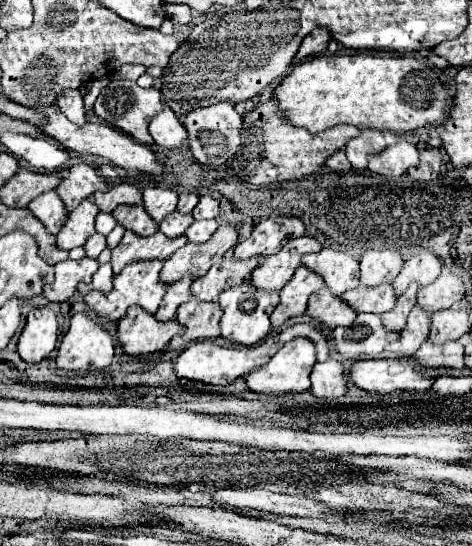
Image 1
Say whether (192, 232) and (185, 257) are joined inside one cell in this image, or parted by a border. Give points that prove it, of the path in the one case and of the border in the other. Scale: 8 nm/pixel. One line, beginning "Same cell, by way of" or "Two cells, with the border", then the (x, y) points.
Two cells, with the border (187, 243), (203, 244), (204, 242), (207, 242), (216, 233), (216, 230), (219, 228), (219, 225)

